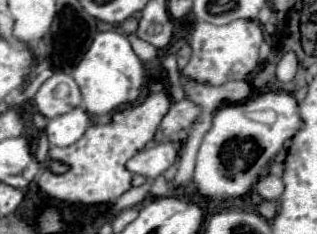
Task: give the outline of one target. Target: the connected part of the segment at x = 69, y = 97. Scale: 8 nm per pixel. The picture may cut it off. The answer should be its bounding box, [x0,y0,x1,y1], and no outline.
[34,72,82,120]

